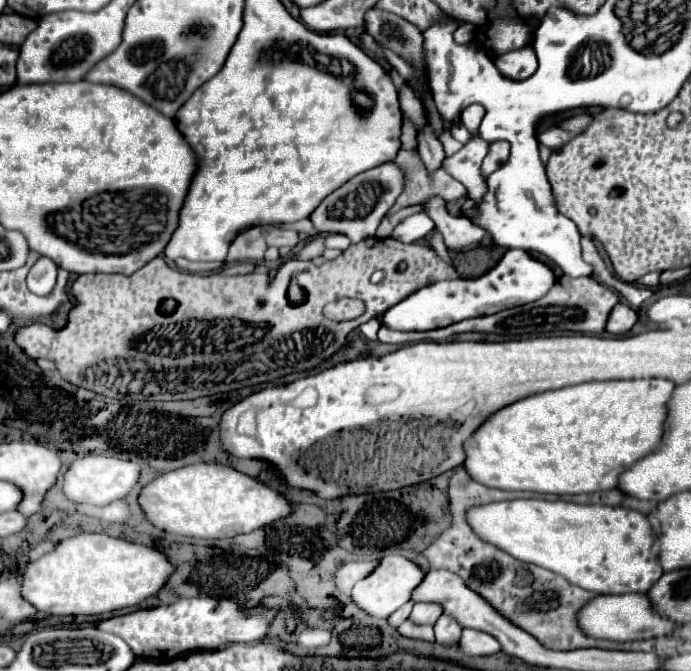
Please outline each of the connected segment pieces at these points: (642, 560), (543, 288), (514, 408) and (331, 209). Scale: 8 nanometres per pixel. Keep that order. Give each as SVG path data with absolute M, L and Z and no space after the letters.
M510 500L472 506L466 512L466 522L472 526L474 534L484 538L484 542L498 546L502 552L518 558L520 562L530 562L550 572L562 574L572 584L582 586L584 590L590 590L594 594L646 594L664 574L652 552L654 530L648 516L620 506L580 506L562 500Z
M506 250L498 266L480 278L442 280L410 294L406 300L398 302L384 314L382 324L392 330L434 330L450 326L466 318L500 312L500 308L514 308L540 300L554 286L554 280L554 272L546 264L534 260L528 252Z
M662 378L614 380L532 394L504 406L482 422L482 426L464 442L466 460L462 466L474 482L496 490L558 496L612 490L618 486L620 472L660 446L666 420L666 402L670 400L674 386L674 382Z
M386 162L382 166L376 166L372 170L366 170L358 174L356 178L348 180L344 186L334 190L310 216L314 228L318 232L334 232L344 234L350 238L352 244L358 244L364 238L370 238L376 234L376 228L380 220L386 216L386 212L394 206L396 198L404 192L406 186L406 172L396 162Z

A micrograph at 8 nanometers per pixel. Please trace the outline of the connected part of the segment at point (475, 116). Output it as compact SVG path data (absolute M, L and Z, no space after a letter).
M472 104L462 112L462 120L466 122L466 128L476 132L485 115L485 109L480 104Z

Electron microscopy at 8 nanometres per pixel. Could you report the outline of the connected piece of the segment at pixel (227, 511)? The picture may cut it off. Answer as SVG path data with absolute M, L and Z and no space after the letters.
M194 464L160 474L142 488L138 504L154 528L188 538L234 538L272 524L290 512L290 502L276 490L218 464Z

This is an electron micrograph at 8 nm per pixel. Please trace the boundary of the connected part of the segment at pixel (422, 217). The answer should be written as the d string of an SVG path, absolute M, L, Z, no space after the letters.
M417 213L404 218L394 230L392 236L404 244L412 244L422 240L429 232L435 228L432 219L426 213Z

